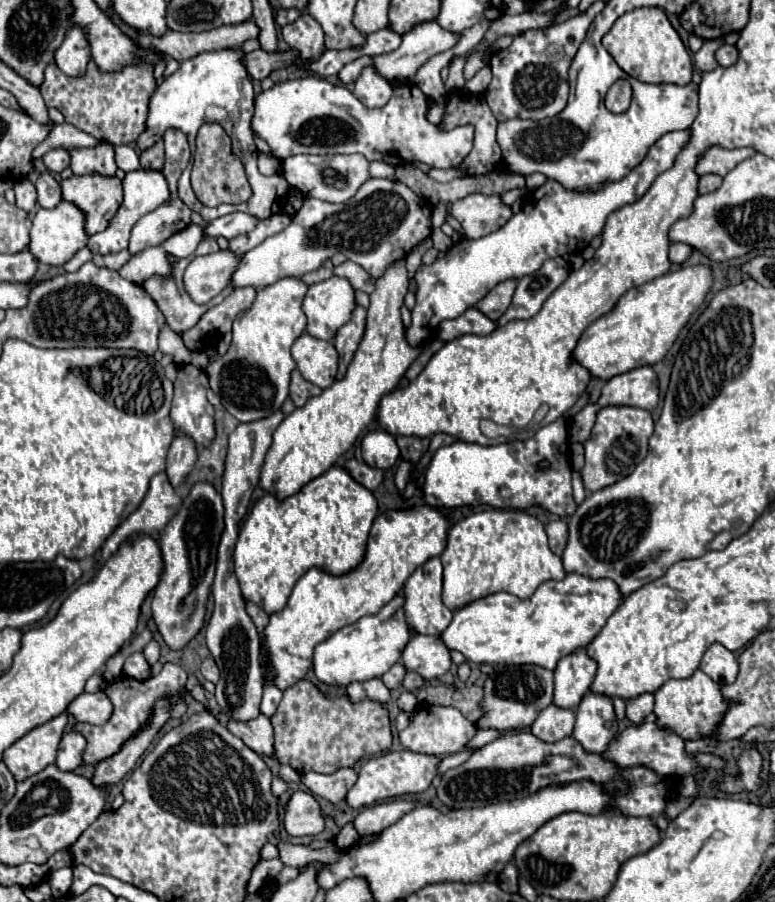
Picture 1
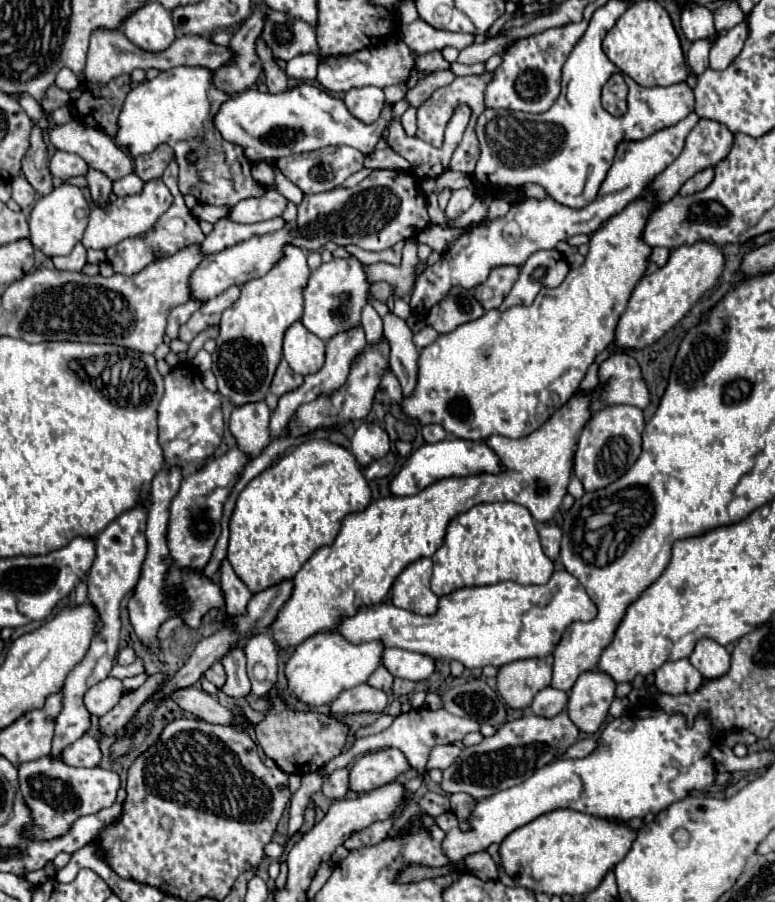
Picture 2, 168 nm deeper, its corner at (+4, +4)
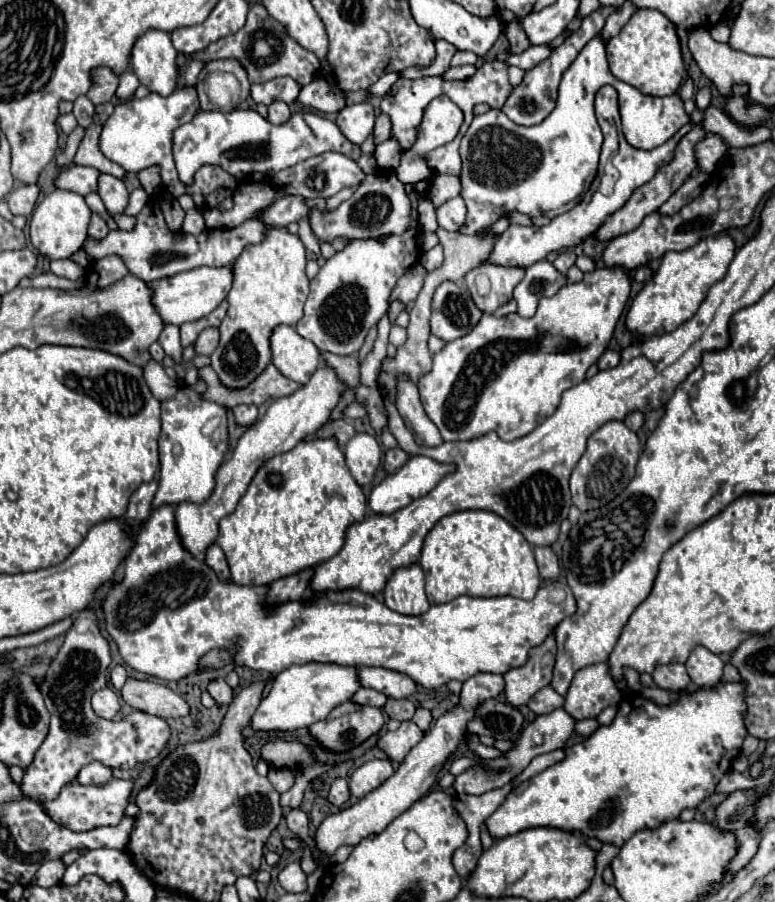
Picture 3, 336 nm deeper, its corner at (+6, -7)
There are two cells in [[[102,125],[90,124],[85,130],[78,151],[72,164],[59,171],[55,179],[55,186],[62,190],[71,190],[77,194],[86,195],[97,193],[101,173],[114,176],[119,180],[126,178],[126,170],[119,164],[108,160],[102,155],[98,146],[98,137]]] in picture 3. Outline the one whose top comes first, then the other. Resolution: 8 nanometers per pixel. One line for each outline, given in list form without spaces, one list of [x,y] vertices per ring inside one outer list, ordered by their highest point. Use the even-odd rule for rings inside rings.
[[[90,124],[85,130],[84,139],[81,140],[78,151],[74,156],[72,162],[77,166],[88,166],[97,168],[100,173],[114,176],[114,178],[119,178],[119,180],[124,180],[126,178],[126,170],[122,168],[119,164],[108,160],[102,155],[98,146],[98,137],[100,136],[100,131],[102,125],[100,124]]]
[[[72,163],[59,171],[55,179],[55,186],[62,190],[71,190],[77,194],[86,195],[97,193],[101,173],[94,167],[77,166]]]

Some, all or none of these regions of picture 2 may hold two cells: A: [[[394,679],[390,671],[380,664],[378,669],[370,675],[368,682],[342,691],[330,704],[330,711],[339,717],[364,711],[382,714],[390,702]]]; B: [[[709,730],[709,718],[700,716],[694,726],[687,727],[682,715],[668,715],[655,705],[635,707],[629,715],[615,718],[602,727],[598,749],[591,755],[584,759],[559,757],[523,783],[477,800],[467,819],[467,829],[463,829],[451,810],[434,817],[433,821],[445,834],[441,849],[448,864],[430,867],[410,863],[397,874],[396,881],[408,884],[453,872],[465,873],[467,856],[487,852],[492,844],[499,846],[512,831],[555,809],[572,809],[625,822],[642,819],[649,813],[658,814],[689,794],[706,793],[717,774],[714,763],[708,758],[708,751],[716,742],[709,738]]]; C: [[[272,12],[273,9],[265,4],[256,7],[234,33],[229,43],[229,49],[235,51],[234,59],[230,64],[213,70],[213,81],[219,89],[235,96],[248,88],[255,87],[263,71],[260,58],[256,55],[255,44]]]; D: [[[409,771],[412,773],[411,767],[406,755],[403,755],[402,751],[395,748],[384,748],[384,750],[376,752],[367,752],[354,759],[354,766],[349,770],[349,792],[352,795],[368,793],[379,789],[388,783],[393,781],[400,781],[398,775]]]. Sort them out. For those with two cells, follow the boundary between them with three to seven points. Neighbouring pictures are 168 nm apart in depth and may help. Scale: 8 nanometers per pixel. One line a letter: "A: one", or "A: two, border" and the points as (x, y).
A: two, border (367, 684), (381, 688), (389, 695)
B: one
C: one
D: one

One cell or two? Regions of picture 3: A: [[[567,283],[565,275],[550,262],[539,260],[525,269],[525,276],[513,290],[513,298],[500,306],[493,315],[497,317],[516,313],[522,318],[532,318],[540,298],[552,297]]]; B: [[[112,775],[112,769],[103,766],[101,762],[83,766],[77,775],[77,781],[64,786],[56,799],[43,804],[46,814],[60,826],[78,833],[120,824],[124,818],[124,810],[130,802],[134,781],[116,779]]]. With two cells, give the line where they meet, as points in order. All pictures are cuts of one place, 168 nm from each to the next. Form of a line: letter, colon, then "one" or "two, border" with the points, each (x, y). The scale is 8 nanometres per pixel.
A: one
B: two, border (113, 778), (101, 785), (82, 784), (76, 781)

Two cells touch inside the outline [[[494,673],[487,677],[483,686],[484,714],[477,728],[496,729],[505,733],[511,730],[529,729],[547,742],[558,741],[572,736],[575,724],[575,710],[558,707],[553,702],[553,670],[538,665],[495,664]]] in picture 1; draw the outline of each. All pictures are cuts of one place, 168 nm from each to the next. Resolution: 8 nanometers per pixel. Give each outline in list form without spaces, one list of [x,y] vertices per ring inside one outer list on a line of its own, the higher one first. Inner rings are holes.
[[[495,664],[494,673],[487,677],[483,686],[484,714],[477,723],[477,728],[496,729],[505,733],[511,730],[529,729],[538,717],[539,711],[553,702],[553,670],[548,671],[538,665]]]
[[[552,702],[539,711],[538,717],[531,723],[530,731],[547,742],[558,741],[572,736],[575,724],[575,710],[558,707]]]

